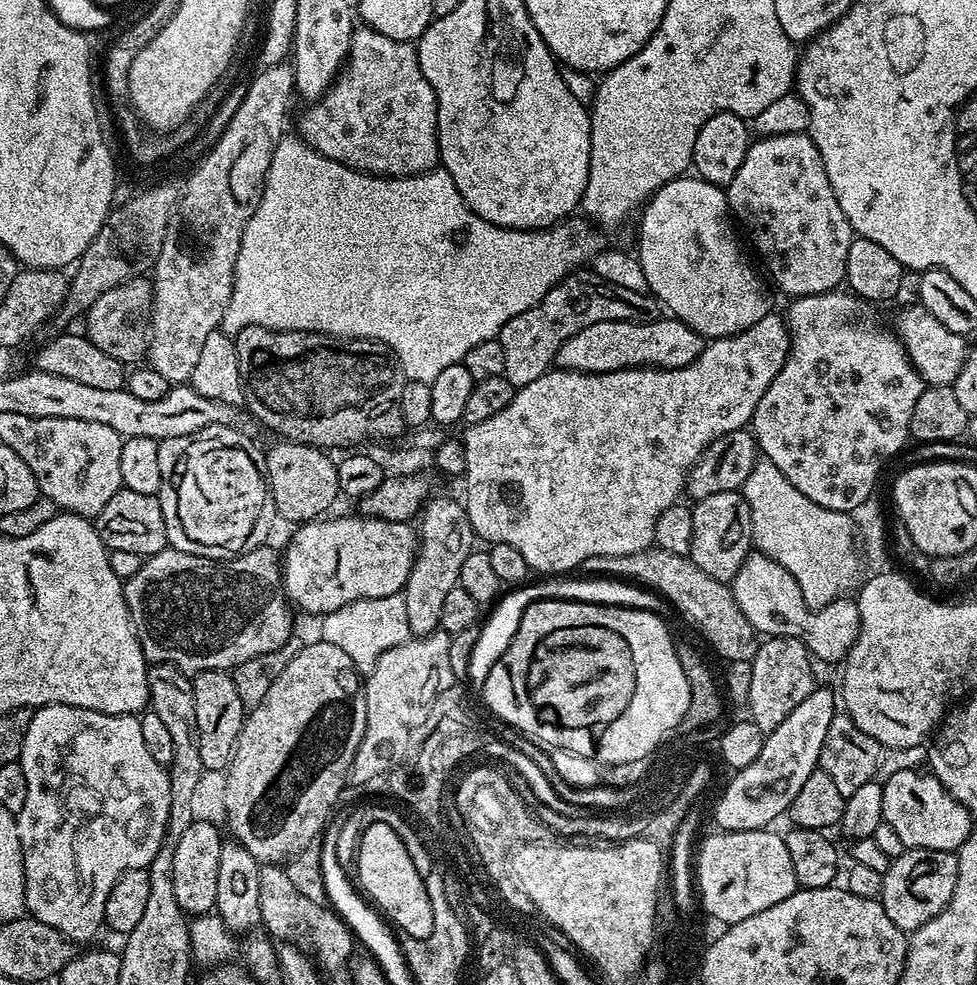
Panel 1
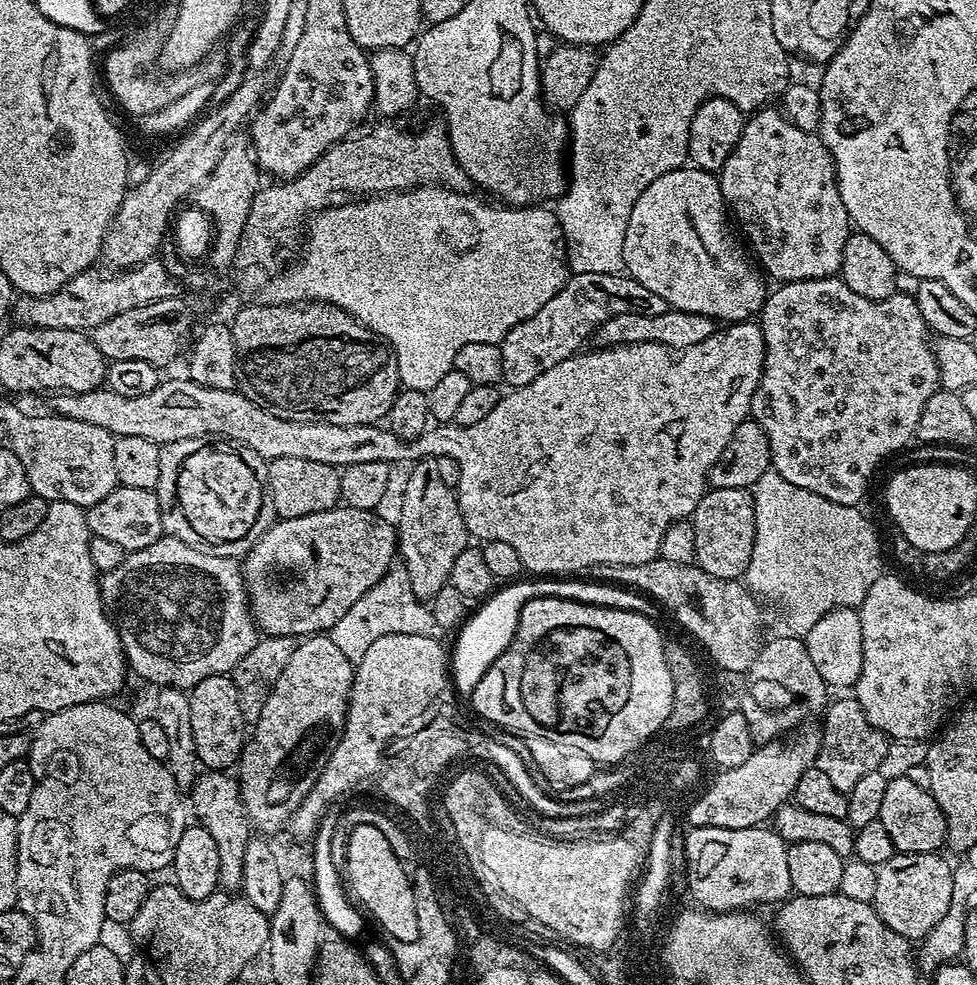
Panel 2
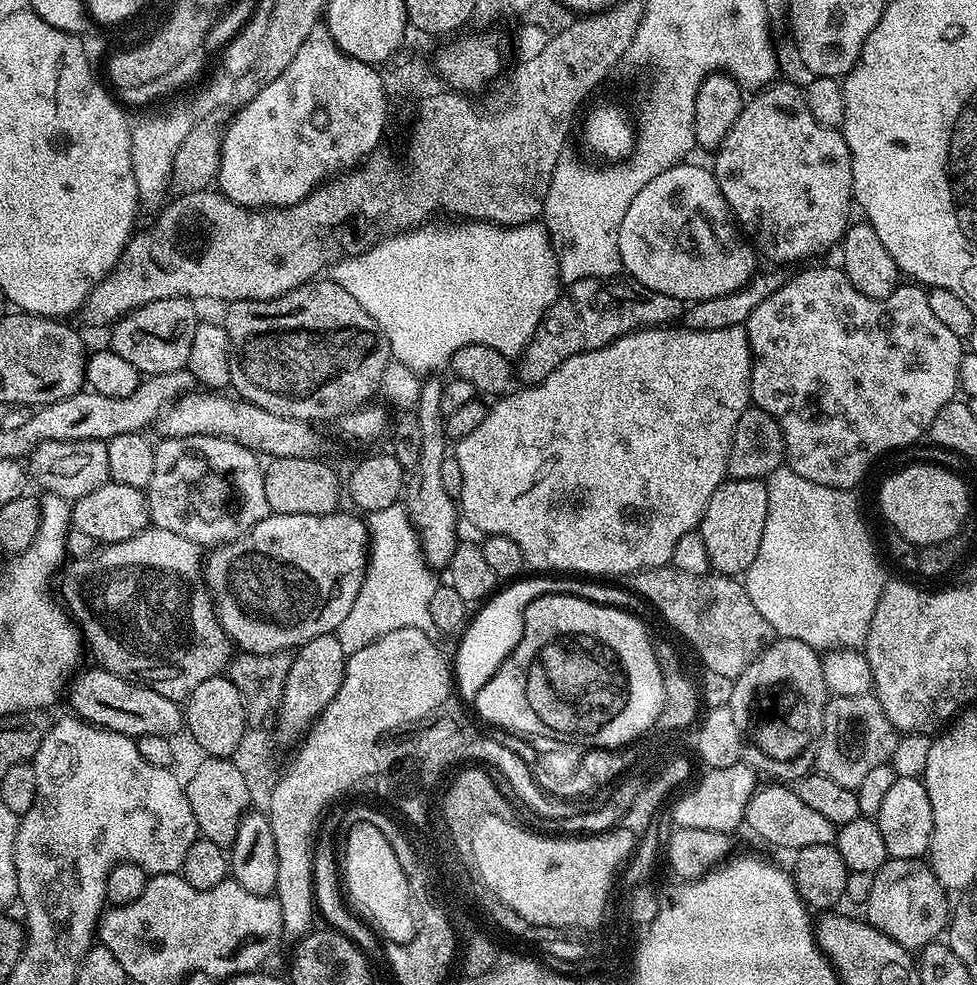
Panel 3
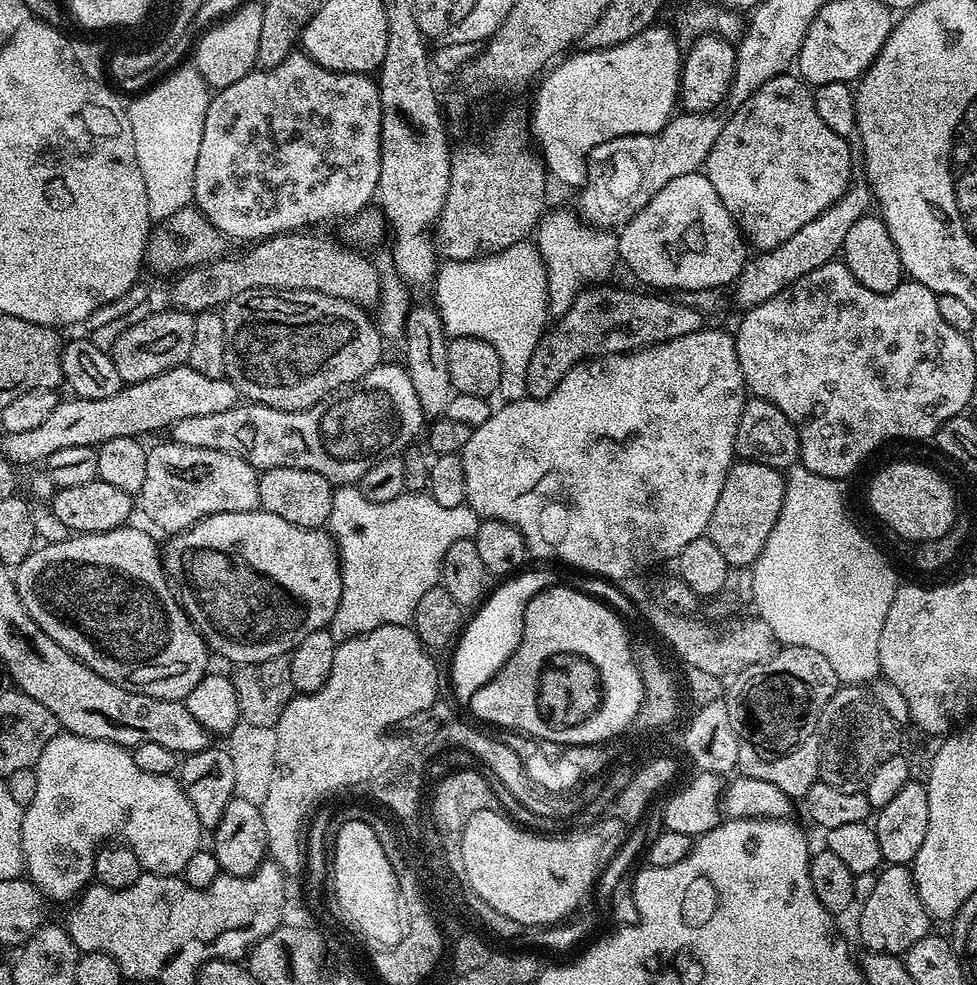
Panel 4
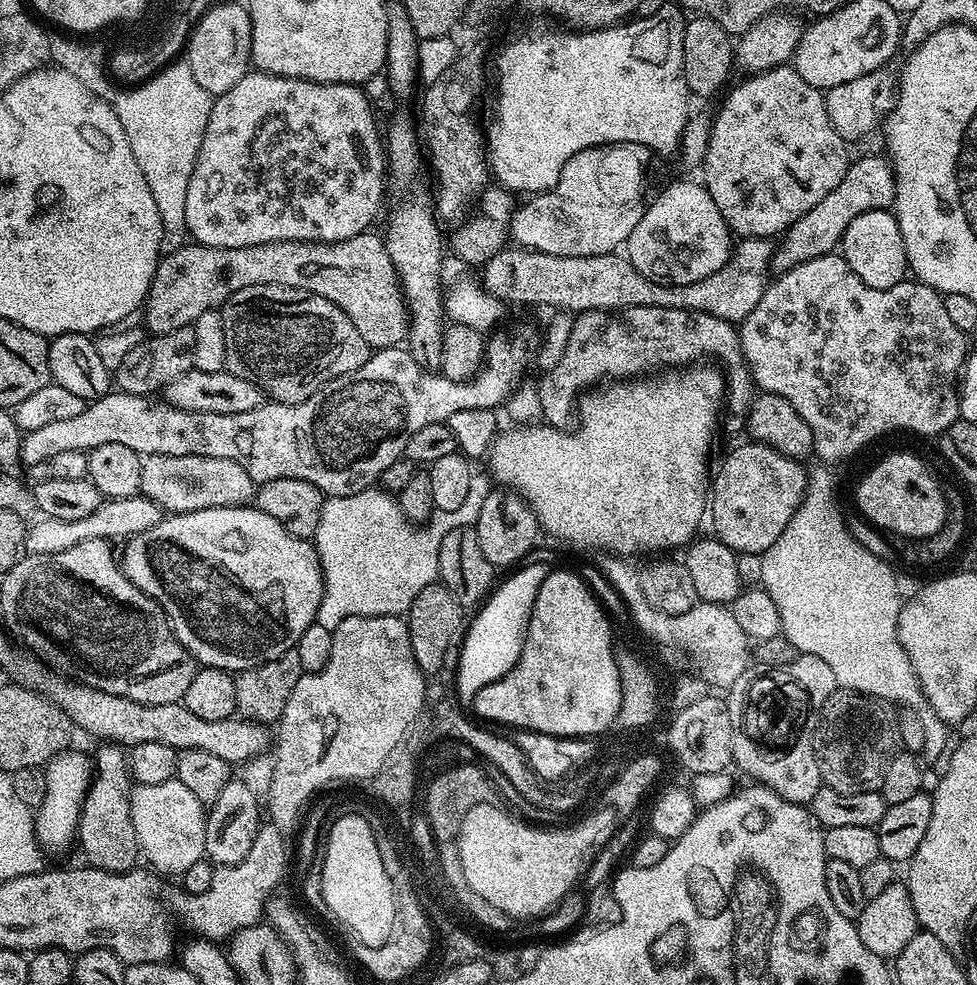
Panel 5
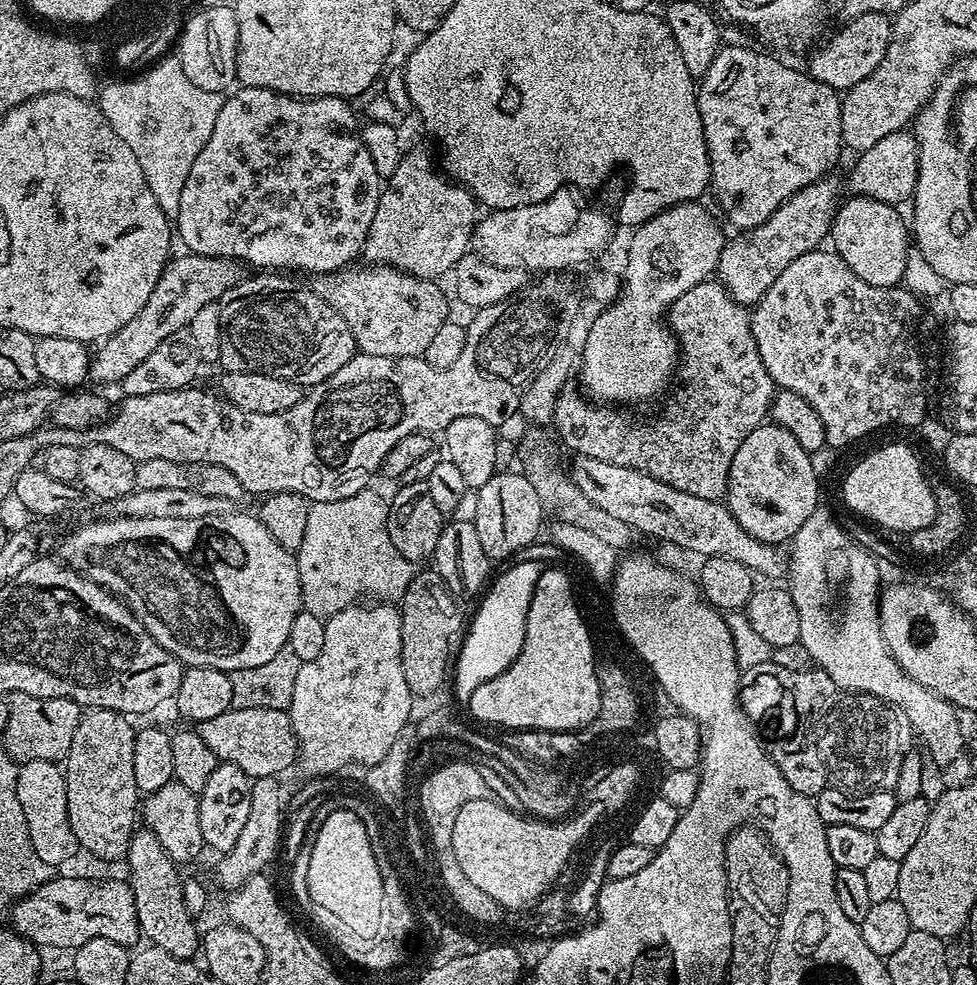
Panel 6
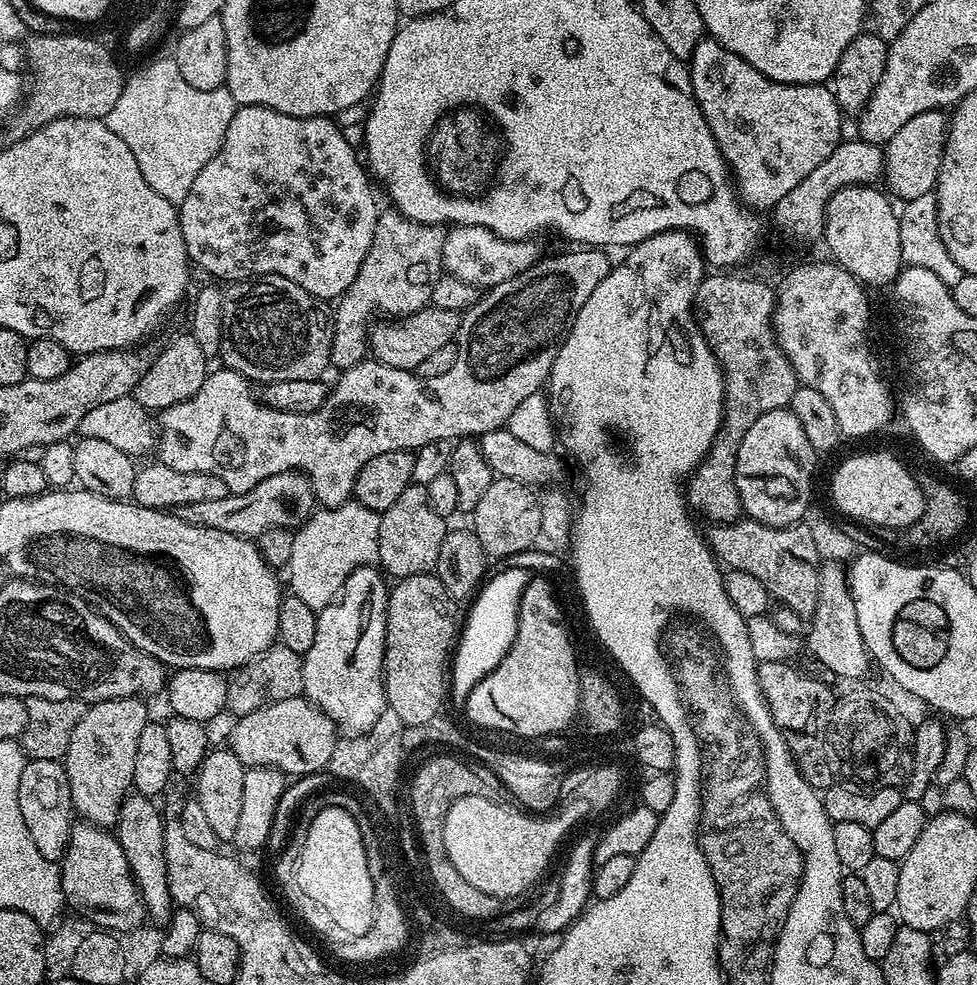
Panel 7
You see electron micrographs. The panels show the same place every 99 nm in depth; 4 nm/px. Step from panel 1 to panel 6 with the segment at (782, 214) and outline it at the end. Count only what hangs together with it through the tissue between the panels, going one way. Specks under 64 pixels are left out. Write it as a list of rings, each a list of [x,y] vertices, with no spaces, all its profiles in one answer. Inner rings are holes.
[[[725,43],[721,47],[714,62],[710,62],[710,70],[699,77],[696,101],[712,171],[710,192],[716,195],[724,211],[723,219],[728,219],[733,229],[764,224],[780,204],[785,204],[794,194],[833,171],[836,159],[842,153],[841,99],[837,89],[764,52],[743,48],[740,44]]]

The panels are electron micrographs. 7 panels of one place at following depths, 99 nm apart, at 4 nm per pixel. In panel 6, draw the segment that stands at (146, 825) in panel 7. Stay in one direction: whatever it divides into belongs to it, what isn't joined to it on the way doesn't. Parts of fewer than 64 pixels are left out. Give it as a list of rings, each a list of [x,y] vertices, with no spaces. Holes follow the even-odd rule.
[[[137,830],[132,835],[126,857],[127,864],[126,883],[131,886],[134,894],[143,939],[166,950],[166,954],[174,954],[174,958],[192,960],[195,952],[197,955],[201,951],[202,936],[199,931],[196,933],[197,921],[186,910],[186,902],[182,902],[184,880],[176,869],[179,868],[177,861],[171,860],[164,853],[162,842],[155,834],[147,830]]]

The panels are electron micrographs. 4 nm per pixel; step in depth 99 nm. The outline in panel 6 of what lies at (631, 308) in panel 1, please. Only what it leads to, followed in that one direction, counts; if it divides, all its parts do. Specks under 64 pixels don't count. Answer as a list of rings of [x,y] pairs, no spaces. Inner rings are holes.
[[[719,279],[703,280],[698,286],[686,290],[686,294],[679,296],[673,304],[669,304],[666,323],[676,338],[678,377],[684,385],[673,394],[672,405],[665,410],[664,420],[654,421],[652,428],[648,424],[624,424],[618,413],[607,412],[604,409],[607,407],[597,406],[583,395],[580,397],[576,392],[564,390],[554,406],[551,427],[556,428],[560,435],[556,435],[559,443],[576,456],[589,456],[607,464],[636,468],[678,490],[686,490],[686,494],[694,494],[694,498],[723,501],[728,494],[730,462],[734,462],[738,446],[746,442],[746,434],[769,419],[772,397],[778,389],[766,366],[762,366],[762,354],[758,354],[758,346],[754,342],[749,309],[734,302]]]

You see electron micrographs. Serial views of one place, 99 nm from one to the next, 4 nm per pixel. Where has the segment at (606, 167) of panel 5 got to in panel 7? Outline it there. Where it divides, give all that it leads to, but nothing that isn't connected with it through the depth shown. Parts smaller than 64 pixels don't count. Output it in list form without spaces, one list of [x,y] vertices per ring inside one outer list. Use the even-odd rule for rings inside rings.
[[[458,224],[447,229],[442,246],[442,262],[444,272],[449,276],[458,278],[467,284],[476,285],[477,289],[487,290],[495,284],[506,282],[522,270],[530,270],[542,259],[542,251],[536,245],[535,239],[503,240],[498,234],[482,226]]]

